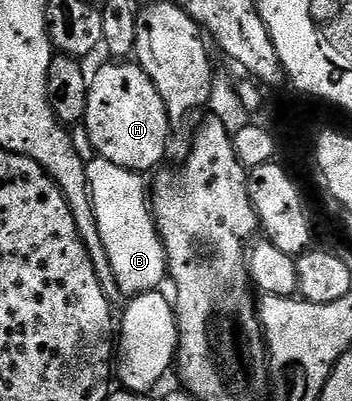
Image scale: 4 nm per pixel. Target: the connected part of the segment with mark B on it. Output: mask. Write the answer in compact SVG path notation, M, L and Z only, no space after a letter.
M97 155L92 159L85 164L87 183L91 189L98 233L108 254L117 289L126 299L157 290L168 277L169 260L164 240L151 212L148 184L137 171L128 170Z

